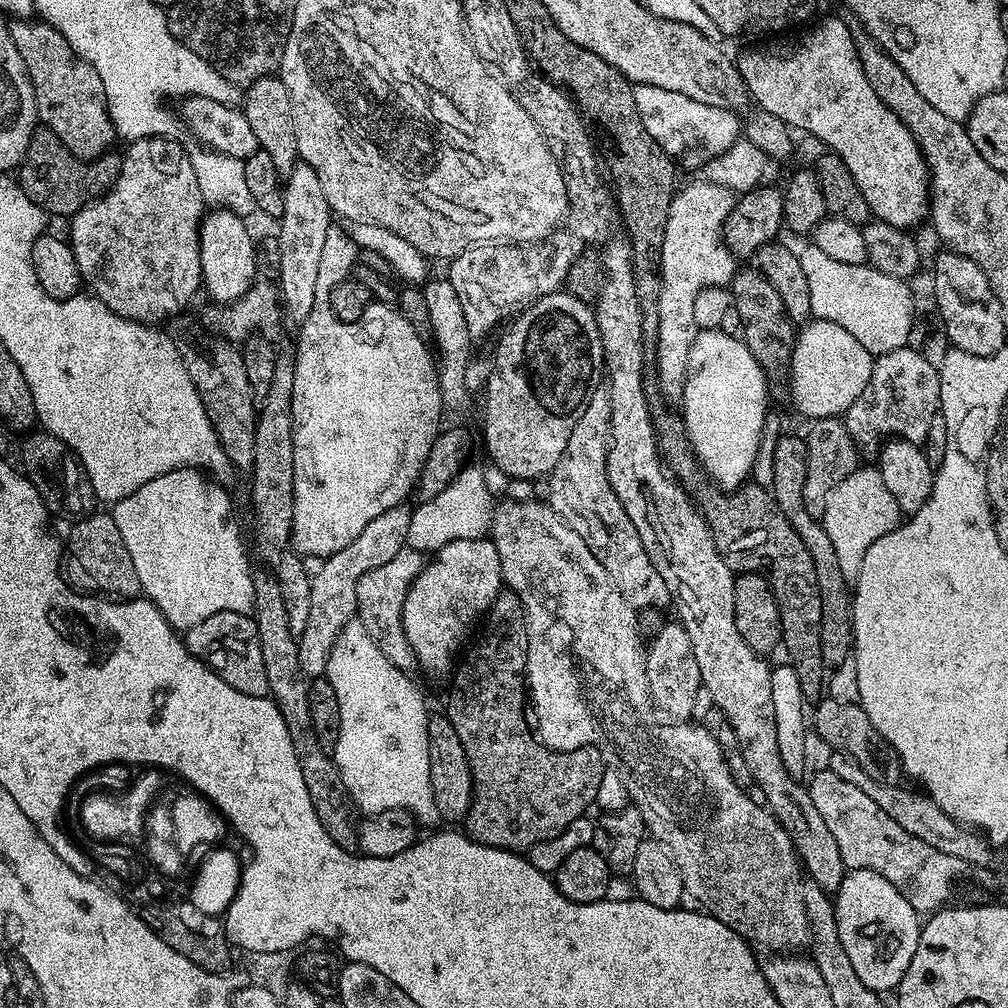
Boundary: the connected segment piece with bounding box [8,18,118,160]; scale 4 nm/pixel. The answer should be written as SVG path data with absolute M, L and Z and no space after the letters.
M13 19L8 25L10 38L14 46L18 48L22 60L25 62L28 77L34 90L34 102L36 103L36 119L43 127L50 129L53 134L74 154L79 160L97 160L100 156L109 151L112 143L117 143L116 128L112 124L112 119L108 113L108 103L102 90L102 78L98 78L98 73L94 71L94 66L90 66L82 57L78 55L49 24L37 22L35 19L27 20Z

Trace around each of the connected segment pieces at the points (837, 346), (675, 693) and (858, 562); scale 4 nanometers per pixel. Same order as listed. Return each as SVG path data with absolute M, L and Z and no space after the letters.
M812 318L799 329L796 345L792 348L792 366L790 369L790 381L792 380L792 400L796 403L796 408L802 415L808 416L809 421L821 420L827 416L843 417L848 408L856 401L858 394L862 394L862 390L866 390L866 382L870 382L870 370L872 369L873 353L866 350L866 346L862 346L862 342L858 342L858 338L854 338L854 334L849 334L847 330L842 330L842 326L838 326L832 322L825 320L817 320Z
M666 622L646 648L646 670L648 671L648 691L655 707L661 713L672 716L673 721L684 722L690 717L694 698L701 688L698 661L690 646L690 634L686 634L683 624Z
M857 466L830 494L824 503L822 523L830 542L834 542L834 550L838 553L838 563L842 566L842 578L855 582L858 570L862 570L862 558L866 558L866 550L882 534L890 534L890 530L898 527L902 513L898 502L894 502L894 494L886 490L886 482L882 482L879 467L864 468Z

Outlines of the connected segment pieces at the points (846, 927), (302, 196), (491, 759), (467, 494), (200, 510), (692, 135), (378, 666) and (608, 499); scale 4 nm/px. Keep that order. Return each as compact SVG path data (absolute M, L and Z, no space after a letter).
M848 870L844 873L842 886L834 894L836 905L836 921L838 922L838 938L842 938L842 946L846 946L846 954L850 957L850 966L858 973L858 978L866 982L870 990L881 994L891 993L902 982L902 974L906 974L906 966L910 966L910 958L914 958L914 950L918 950L918 938L922 927L922 916L898 894L898 890L882 874L874 874L874 870Z
M300 162L286 177L283 185L284 205L278 217L280 232L280 268L279 301L282 305L282 316L293 326L299 326L310 318L314 306L318 303L316 288L318 287L318 265L322 258L322 249L326 242L326 230L334 223L334 213L329 208L326 195L322 192L322 184L318 174L308 164Z
M502 590L496 596L496 601L488 607L486 615L482 620L482 627L479 629L480 637L476 640L476 645L472 649L467 649L468 657L464 660L464 665L460 669L455 669L456 677L452 680L452 689L448 692L448 709L446 715L448 721L458 730L458 742L462 742L462 750L466 750L466 758L470 762L470 774L472 775L472 805L466 817L466 835L470 839L484 844L488 848L501 848L507 852L527 853L538 842L546 842L558 834L562 834L579 816L585 815L596 803L598 786L601 785L602 776L606 765L602 754L596 748L579 748L569 752L559 752L553 748L548 748L536 739L533 729L530 727L529 717L526 715L526 669L528 667L528 619L524 617L524 607L518 598L518 594Z
M461 467L460 473L440 491L433 500L425 500L417 503L417 508L411 509L410 530L408 531L407 547L416 552L435 554L442 546L446 546L455 540L478 540L489 535L492 526L492 514L494 511L494 499L488 489L488 480L480 468Z
M175 468L170 474L162 474L146 482L146 486L122 498L110 508L110 515L118 526L118 534L122 534L126 550L130 550L141 593L152 601L154 607L177 630L198 626L198 622L210 618L210 614L248 614L254 606L253 569L248 568L250 552L248 548L244 549L240 528L232 521L232 500L220 484L223 483L195 468Z
M645 84L637 85L633 92L635 94L635 105L638 106L639 118L643 128L652 141L656 143L662 142L660 147L667 155L675 158L684 148L694 152L698 142L700 142L700 154L690 154L690 164L695 164L695 166L700 168L707 164L709 160L719 156L717 152L708 152L704 148L708 146L708 140L716 142L716 138L718 138L716 134L718 132L712 132L716 128L716 124L720 128L720 120L726 122L728 110L724 107L718 107L716 110L696 110L696 108L690 110L690 102L688 102L688 109L686 109L686 104L684 104L684 100L688 98L686 95L678 96L676 104L668 106L668 100L670 101L669 92L662 90L660 87L648 87Z
M352 619L351 622L338 634L338 638L334 642L334 650L330 650L330 662L326 679L330 682L330 686L334 686L334 694L338 694L338 710L342 718L342 726L338 734L338 742L334 759L336 769L340 771L342 782L346 786L349 796L352 798L352 803L361 813L373 816L382 810L406 810L414 819L417 825L441 823L440 815L438 814L438 806L434 806L434 790L430 790L430 746L428 745L428 718L430 709L424 705L424 700L420 697L418 689L412 685L409 673L402 671L398 666L394 666L394 662L390 662L390 658L386 658L386 654L382 654L382 650L378 650L378 646L374 642L374 638L370 638L370 634L366 634L366 626L360 624L359 619Z
M601 386L590 398L586 410L582 410L582 418L574 422L574 430L570 430L570 442L566 442L566 450L547 481L546 500L568 523L570 530L578 533L586 546L590 546L612 579L613 586L631 608L656 607L664 610L673 603L673 598L666 582L662 582L662 574L654 570L654 562L650 562L650 554L646 554L642 538L638 538L638 530L634 530L634 522L626 518L626 510L622 510L622 502L618 502L618 494L614 494L606 474L611 438L610 394L607 387Z

